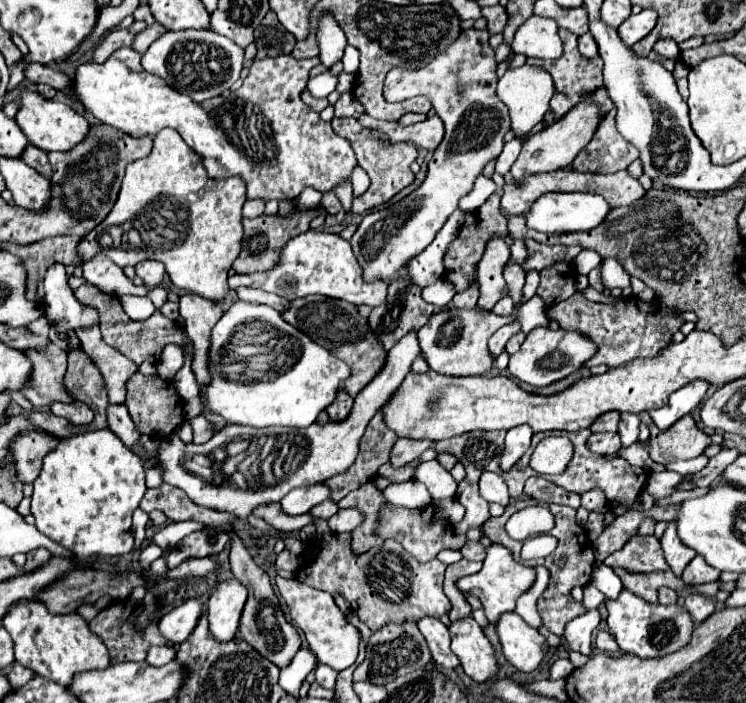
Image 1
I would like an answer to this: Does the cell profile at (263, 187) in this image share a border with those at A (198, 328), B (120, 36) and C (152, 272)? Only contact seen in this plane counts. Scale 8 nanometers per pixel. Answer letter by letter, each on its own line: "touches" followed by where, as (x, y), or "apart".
A: apart
B: touches (111, 55)
C: apart

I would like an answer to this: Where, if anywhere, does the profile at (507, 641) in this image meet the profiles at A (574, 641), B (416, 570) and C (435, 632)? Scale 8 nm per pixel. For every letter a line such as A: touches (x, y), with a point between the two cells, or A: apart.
A: apart
B: apart
C: apart

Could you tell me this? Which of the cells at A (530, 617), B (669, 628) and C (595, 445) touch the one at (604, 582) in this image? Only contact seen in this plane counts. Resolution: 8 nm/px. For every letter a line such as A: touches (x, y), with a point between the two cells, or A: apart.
A: apart
B: touches (616, 596)
C: apart

